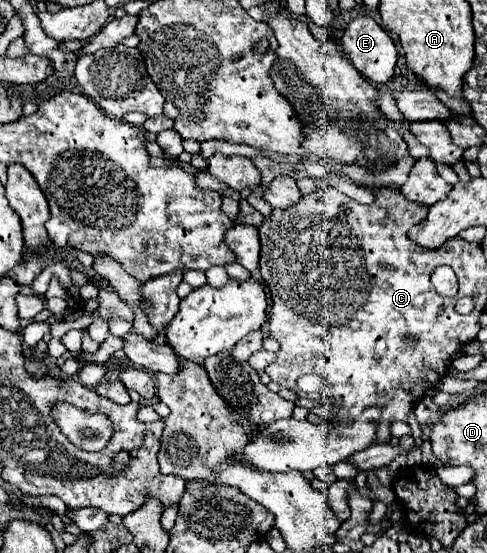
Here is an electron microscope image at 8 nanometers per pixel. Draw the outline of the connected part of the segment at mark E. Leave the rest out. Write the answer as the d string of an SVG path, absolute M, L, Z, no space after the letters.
M358 16L348 24L348 28L342 34L342 50L346 58L352 62L352 66L372 84L386 84L394 76L396 66L396 46L392 38L370 18L370 16Z

